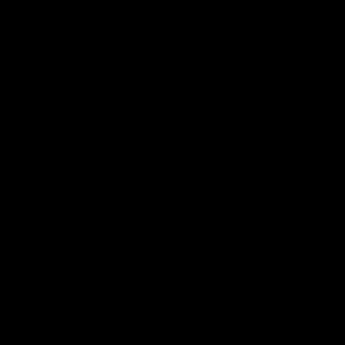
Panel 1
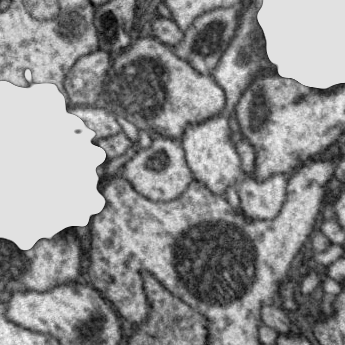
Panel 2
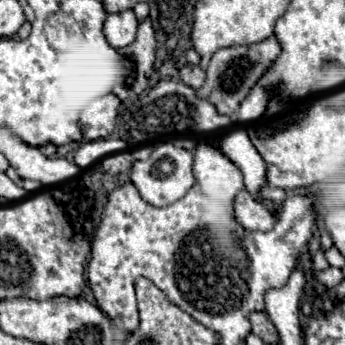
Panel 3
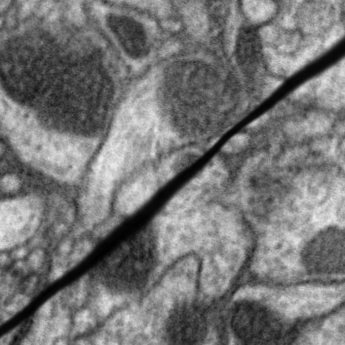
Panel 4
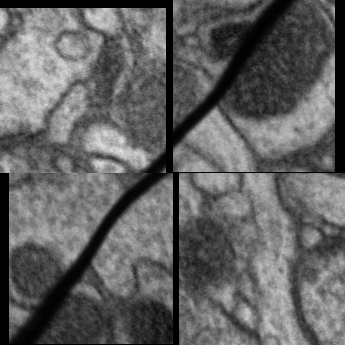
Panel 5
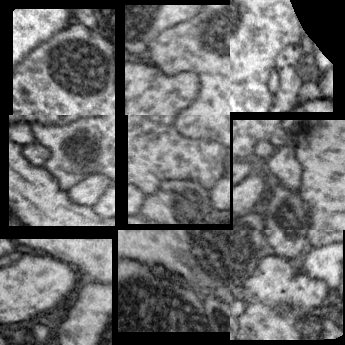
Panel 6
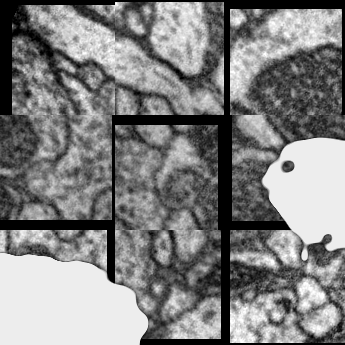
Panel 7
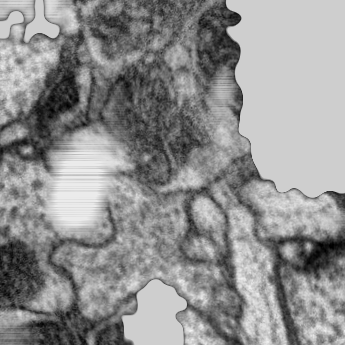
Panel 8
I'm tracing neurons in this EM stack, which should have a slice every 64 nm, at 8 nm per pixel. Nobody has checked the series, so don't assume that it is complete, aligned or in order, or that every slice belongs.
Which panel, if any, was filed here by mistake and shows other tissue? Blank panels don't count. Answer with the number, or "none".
none

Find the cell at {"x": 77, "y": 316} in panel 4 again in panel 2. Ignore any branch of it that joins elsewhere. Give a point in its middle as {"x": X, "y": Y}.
{"x": 267, "y": 336}

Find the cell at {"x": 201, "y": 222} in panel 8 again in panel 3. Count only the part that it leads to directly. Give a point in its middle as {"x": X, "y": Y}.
{"x": 221, "y": 178}

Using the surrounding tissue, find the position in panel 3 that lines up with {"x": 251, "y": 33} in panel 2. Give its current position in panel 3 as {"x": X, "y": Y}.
{"x": 270, "y": 78}

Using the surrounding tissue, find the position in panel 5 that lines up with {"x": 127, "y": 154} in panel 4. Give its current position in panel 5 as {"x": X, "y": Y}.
{"x": 203, "y": 132}

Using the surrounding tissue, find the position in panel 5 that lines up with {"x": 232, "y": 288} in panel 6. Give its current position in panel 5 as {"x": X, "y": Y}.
{"x": 183, "y": 61}

